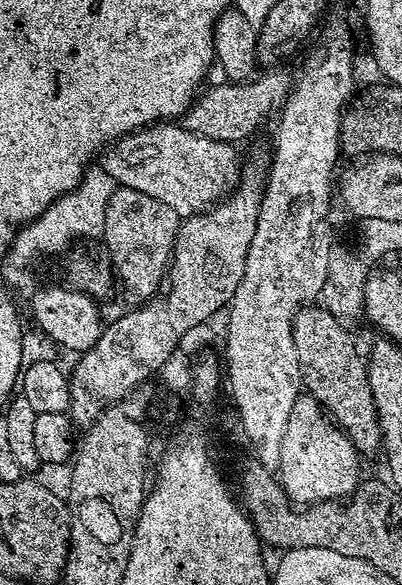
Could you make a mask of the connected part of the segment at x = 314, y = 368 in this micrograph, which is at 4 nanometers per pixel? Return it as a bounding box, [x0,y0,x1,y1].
[292,305,382,456]

